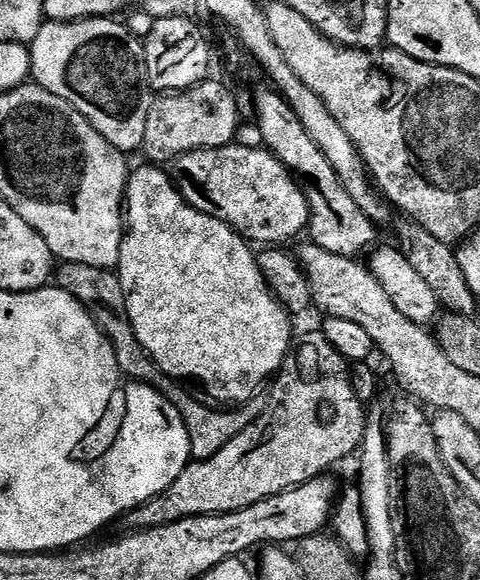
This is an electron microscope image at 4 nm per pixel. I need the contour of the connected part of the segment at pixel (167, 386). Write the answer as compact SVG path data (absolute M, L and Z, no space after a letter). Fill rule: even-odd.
M115 348L115 359L117 360L118 367L121 368L122 373L126 377L149 385L153 389L158 389L177 408L179 415L183 419L183 423L187 427L187 435L191 443L189 456L193 461L206 461L215 456L219 451L223 451L223 447L227 447L227 443L231 443L231 439L235 439L235 435L239 435L239 431L246 429L261 413L263 405L260 400L257 402L257 399L250 399L238 404L236 407L226 408L229 409L226 413L220 413L217 409L208 409L207 406L200 405L197 401L192 401L181 390L184 388L174 378L165 376L157 368L155 362L151 360L148 353L144 351L136 352L124 353L123 348Z

